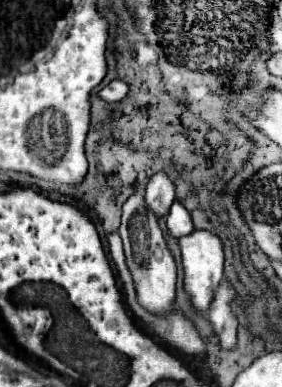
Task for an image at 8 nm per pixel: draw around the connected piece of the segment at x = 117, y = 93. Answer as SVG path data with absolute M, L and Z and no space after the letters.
M114 79L114 81L110 81L106 87L102 87L98 91L98 97L102 101L106 101L106 103L116 103L116 101L124 99L126 93L128 93L128 85L124 81L120 81L120 79Z

